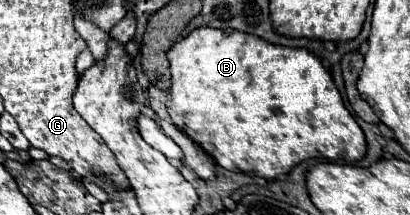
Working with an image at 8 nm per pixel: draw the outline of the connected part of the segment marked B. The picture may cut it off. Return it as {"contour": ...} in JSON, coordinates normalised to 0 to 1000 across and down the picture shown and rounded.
{"contour":[[[483,126],[410,228],[410,284],[420,340],[410,526],[420,572],[546,786],[615,795],[644,833],[673,833],[756,730],[854,758],[883,740],[893,712],[893,647],[878,581],[839,498],[805,340],[751,228],[668,209],[590,144]]]}

